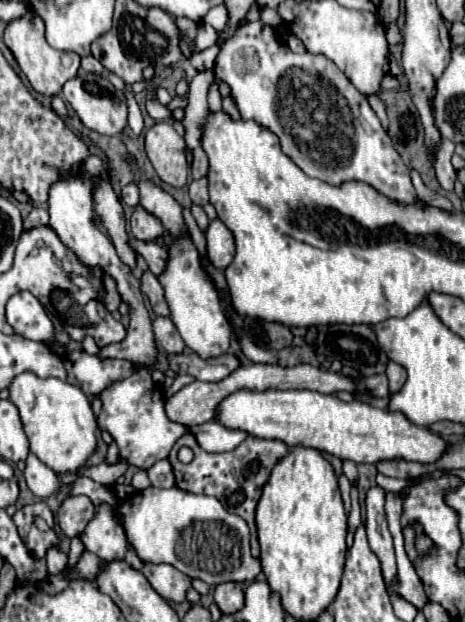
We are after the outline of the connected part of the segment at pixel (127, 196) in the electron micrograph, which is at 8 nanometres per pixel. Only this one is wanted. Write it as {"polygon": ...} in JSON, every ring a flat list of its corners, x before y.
{"polygon":[[130,182,128,186,124,186,122,190,122,202,128,206,136,206,138,204,138,186,134,182]]}

